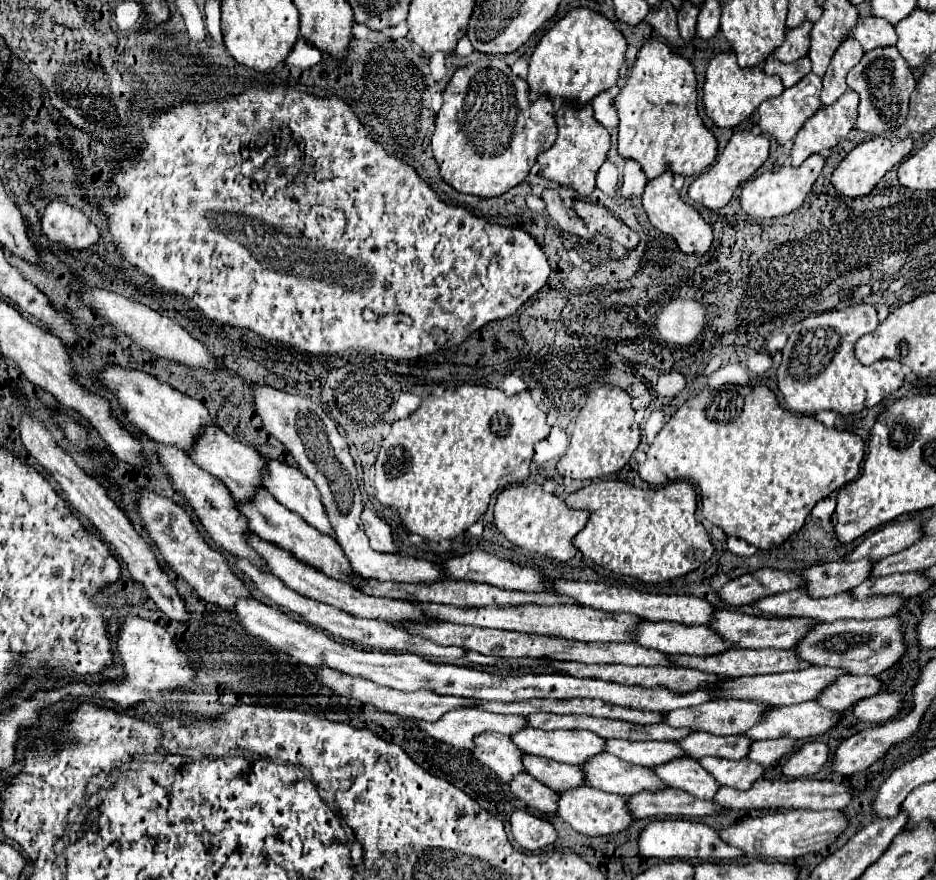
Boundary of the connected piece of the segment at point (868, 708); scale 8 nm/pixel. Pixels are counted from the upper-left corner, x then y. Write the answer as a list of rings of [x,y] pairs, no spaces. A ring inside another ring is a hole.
[[[880,693],[854,705],[854,715],[868,723],[886,723],[904,709],[900,693]]]

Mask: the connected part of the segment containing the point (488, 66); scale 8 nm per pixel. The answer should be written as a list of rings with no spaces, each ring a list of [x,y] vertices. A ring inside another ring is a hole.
[[[484,57],[476,65],[458,69],[442,95],[444,103],[436,117],[432,151],[442,179],[458,193],[478,195],[484,199],[500,197],[508,189],[520,185],[528,177],[532,165],[536,163],[536,157],[554,145],[556,121],[552,101],[540,97],[536,103],[530,103],[528,83],[520,77],[510,75],[510,67],[500,57]]]

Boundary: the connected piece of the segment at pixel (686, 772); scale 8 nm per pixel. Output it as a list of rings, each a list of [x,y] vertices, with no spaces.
[[[672,759],[664,765],[654,767],[654,773],[668,785],[676,789],[684,789],[692,793],[698,799],[712,799],[716,795],[716,789],[720,789],[720,783],[696,759]]]

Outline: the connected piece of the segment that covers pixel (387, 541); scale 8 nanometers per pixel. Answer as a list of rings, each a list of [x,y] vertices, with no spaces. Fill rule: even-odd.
[[[366,509],[362,511],[362,525],[364,533],[370,539],[370,547],[380,553],[394,553],[394,541],[392,541],[392,529],[386,521],[382,521],[374,511]]]

